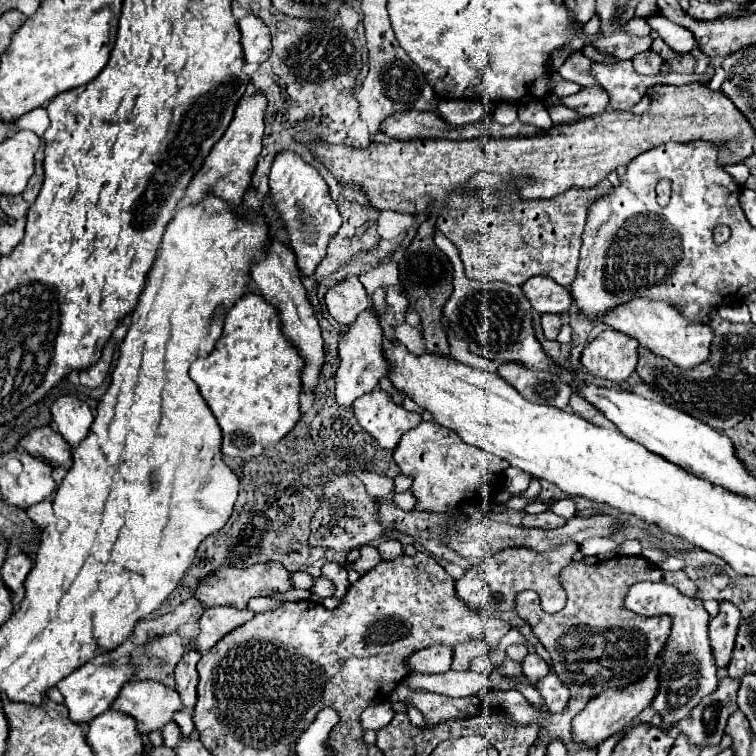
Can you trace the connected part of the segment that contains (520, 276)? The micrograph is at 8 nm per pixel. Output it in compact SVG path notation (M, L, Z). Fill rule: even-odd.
M490 172L470 178L468 184L450 192L446 204L438 212L438 228L460 250L464 274L468 278L480 282L500 280L520 286L528 278L542 274L570 288L576 278L586 212L598 196L604 196L612 188L612 184L604 178L588 190L572 188L550 200L522 200L514 192L510 180L510 176L492 176Z

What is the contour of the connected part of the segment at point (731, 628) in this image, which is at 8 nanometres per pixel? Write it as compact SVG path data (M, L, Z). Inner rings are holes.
M722 602L720 614L714 620L710 620L710 646L714 652L716 668L720 672L724 672L724 668L730 664L738 626L740 626L738 608L734 608L730 602Z

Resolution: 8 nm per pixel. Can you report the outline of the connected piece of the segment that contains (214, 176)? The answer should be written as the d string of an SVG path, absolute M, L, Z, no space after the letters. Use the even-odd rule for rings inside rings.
M252 94L248 98L244 96L240 100L228 130L214 144L214 148L206 156L202 168L192 176L190 184L186 186L186 192L184 192L184 198L182 198L184 204L198 204L198 202L204 200L204 196L214 194L214 196L222 198L228 204L228 208L232 208L232 210L240 206L242 196L250 186L250 178L252 178L252 172L256 168L256 158L262 150L264 110L266 110L266 98L262 94Z

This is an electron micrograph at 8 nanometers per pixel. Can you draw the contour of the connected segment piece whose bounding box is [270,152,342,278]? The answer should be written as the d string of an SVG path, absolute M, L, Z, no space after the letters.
M282 152L276 156L270 172L270 200L274 210L280 214L284 228L290 238L290 246L296 254L298 274L312 276L314 268L326 254L326 246L334 232L338 232L342 220L338 216L338 210L334 208L334 202L330 200L330 192L322 176L316 168L306 164L300 156L292 152Z

